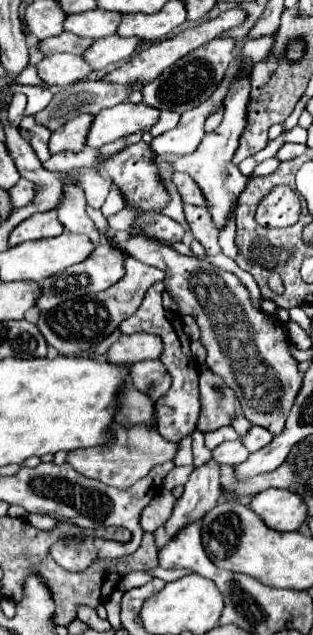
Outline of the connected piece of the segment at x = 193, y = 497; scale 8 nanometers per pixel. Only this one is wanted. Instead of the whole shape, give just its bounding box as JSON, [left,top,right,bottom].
[154,461,220,549]

